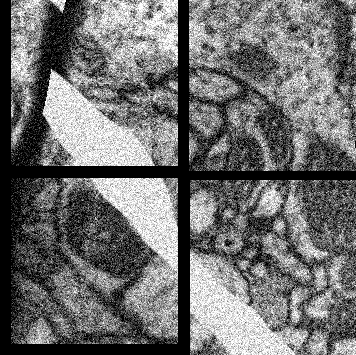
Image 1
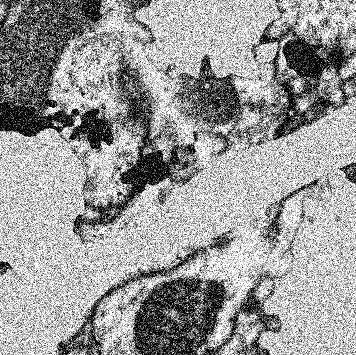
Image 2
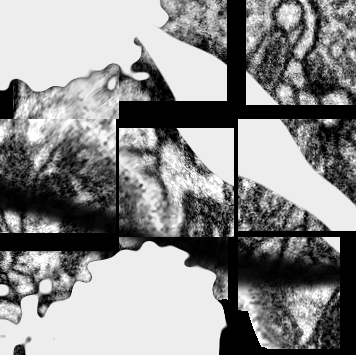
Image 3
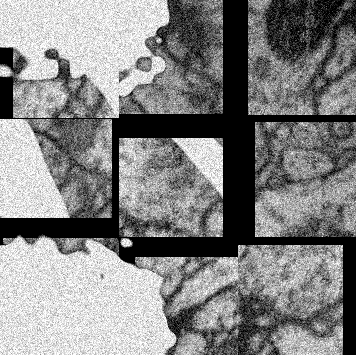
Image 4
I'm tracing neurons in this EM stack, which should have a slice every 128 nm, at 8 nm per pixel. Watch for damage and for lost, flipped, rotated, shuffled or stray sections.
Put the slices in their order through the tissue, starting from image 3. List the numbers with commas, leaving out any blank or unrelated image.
3, 1, 4, 2

